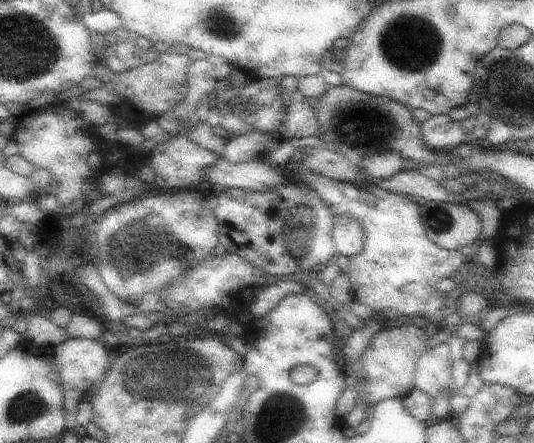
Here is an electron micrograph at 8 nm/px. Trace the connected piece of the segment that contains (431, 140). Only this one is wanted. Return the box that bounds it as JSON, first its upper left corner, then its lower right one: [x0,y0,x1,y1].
[421,114,467,150]

